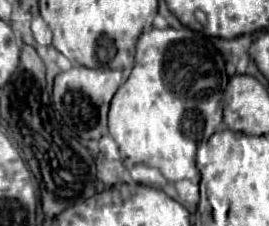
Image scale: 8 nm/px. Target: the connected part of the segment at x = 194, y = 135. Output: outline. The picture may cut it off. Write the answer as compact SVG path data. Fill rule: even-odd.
M152 28L150 32L142 32L136 44L136 66L132 68L128 80L114 94L108 114L110 136L116 140L120 148L120 158L126 166L146 164L158 168L168 182L178 182L184 178L192 182L200 180L200 172L194 164L196 148L198 148L196 144L200 140L208 140L221 124L222 92L224 92L224 84L228 82L224 70L224 58L220 56L218 60L218 50L212 46L214 44L208 44L202 34L190 28L180 28L180 30Z

